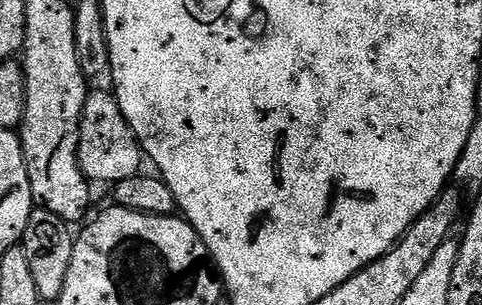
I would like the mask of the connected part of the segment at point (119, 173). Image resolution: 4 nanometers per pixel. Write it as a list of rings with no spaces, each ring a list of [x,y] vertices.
[[[91,89],[86,95],[78,137],[78,163],[83,174],[91,183],[113,184],[143,173],[142,162],[142,145],[136,140],[128,120],[124,120],[124,112],[120,112],[120,104],[113,93],[109,89]]]

